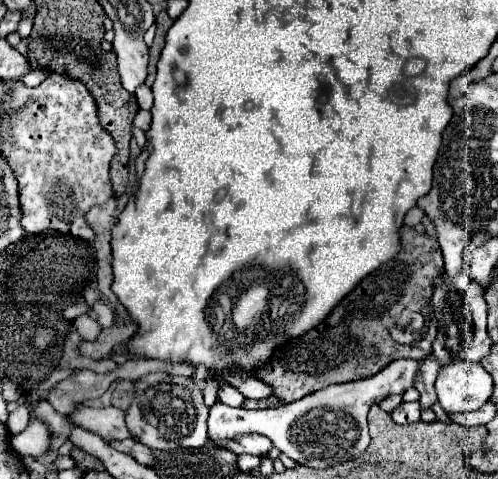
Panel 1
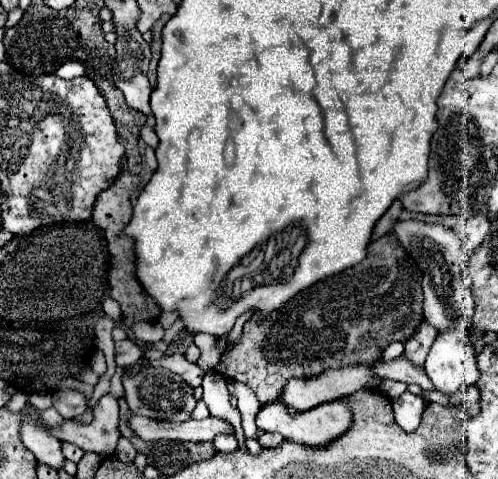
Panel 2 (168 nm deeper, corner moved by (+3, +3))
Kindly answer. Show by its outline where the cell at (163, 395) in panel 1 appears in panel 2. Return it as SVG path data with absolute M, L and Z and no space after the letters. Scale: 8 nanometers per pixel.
M147 367L135 377L123 377L125 399L133 415L143 415L151 419L169 419L169 421L187 421L195 407L193 389L183 381L181 375L165 367Z

